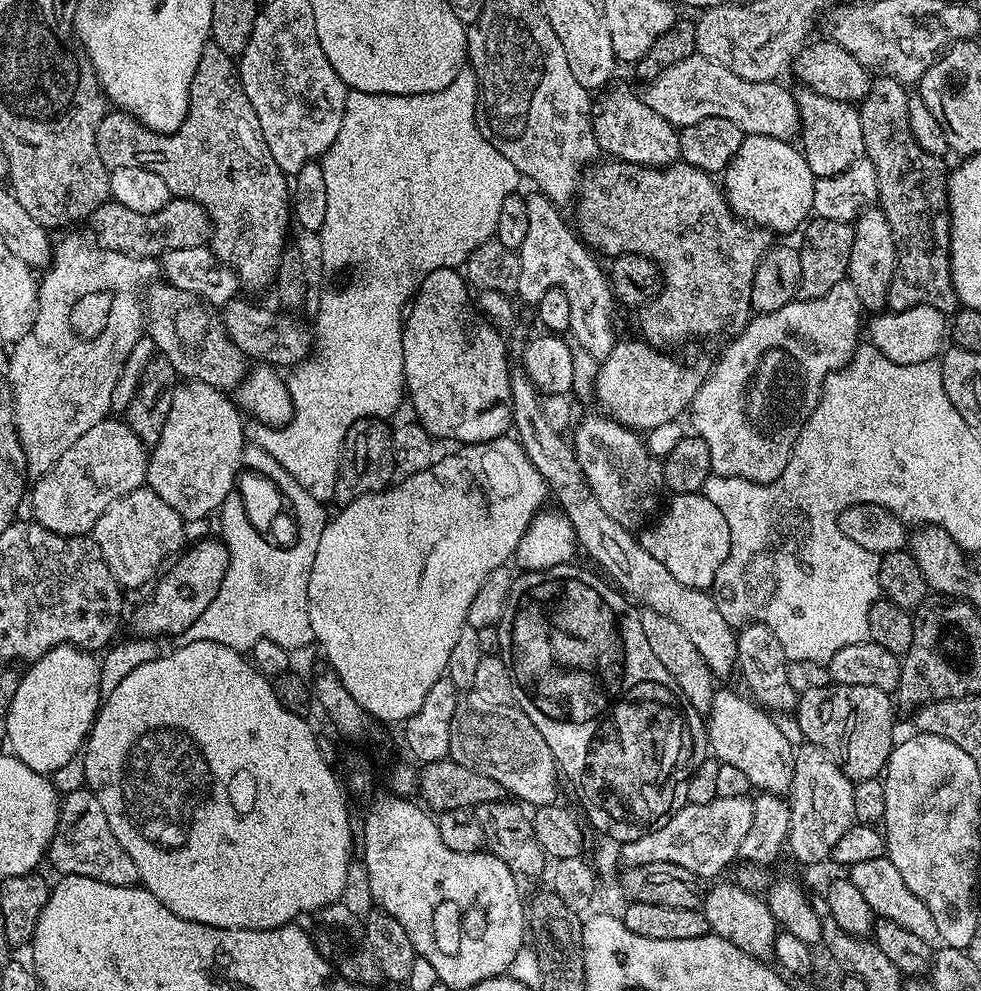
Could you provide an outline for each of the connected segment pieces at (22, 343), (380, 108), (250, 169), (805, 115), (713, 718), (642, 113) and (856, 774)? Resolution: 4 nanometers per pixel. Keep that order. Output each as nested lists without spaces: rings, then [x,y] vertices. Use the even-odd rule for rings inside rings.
[[[68,236],[61,244],[55,245],[50,263],[42,272],[44,280],[42,276],[38,284],[34,326],[30,326],[27,334],[14,345],[8,358],[16,429],[26,454],[28,474],[32,478],[47,474],[54,462],[58,462],[58,458],[62,458],[62,454],[66,454],[66,450],[70,450],[70,446],[74,446],[90,426],[98,426],[98,422],[112,412],[118,374],[122,374],[122,366],[126,358],[130,358],[130,350],[134,350],[146,332],[146,304],[142,299],[142,289],[149,283],[151,263],[102,248],[99,243],[89,240]]]
[[[471,67],[465,68],[446,86],[437,92],[430,94],[414,94],[413,96],[395,96],[394,94],[370,94],[369,92],[349,91],[346,98],[346,110],[342,114],[342,126],[338,130],[338,138],[327,150],[324,151],[319,161],[322,166],[322,174],[326,174],[326,222],[318,233],[320,239],[320,260],[328,268],[353,268],[356,277],[352,284],[345,286],[341,292],[328,292],[320,300],[320,309],[316,312],[316,324],[314,323],[314,355],[302,364],[287,373],[286,383],[288,393],[292,399],[292,418],[283,426],[252,426],[246,432],[247,439],[253,444],[262,446],[272,458],[278,458],[278,462],[316,500],[328,502],[335,497],[336,479],[338,478],[338,466],[340,465],[340,451],[344,445],[346,434],[350,426],[359,420],[373,418],[392,418],[396,407],[406,396],[404,387],[404,359],[402,358],[402,330],[404,329],[404,317],[406,305],[413,299],[414,293],[420,286],[421,280],[434,270],[439,268],[459,269],[467,265],[470,254],[482,246],[482,242],[493,239],[498,226],[498,213],[502,210],[502,202],[506,202],[508,196],[517,191],[522,184],[520,171],[510,162],[510,158],[503,156],[486,138],[482,138],[482,130],[478,130],[478,101],[480,99],[480,87],[476,81]]]
[[[209,42],[202,50],[198,70],[194,70],[194,78],[190,82],[188,113],[176,132],[155,132],[135,120],[128,112],[108,110],[105,111],[102,122],[98,122],[96,145],[98,158],[102,158],[108,169],[142,166],[142,170],[158,174],[158,178],[162,178],[162,182],[166,182],[166,186],[172,191],[173,197],[193,200],[204,207],[212,219],[210,247],[217,260],[236,273],[245,289],[264,288],[267,284],[269,287],[275,281],[276,270],[280,266],[288,238],[290,180],[280,169],[278,162],[274,162],[262,138],[258,114],[254,114],[250,98],[246,98],[237,61],[227,56],[218,45]]]
[[[800,86],[794,92],[796,109],[800,115],[798,144],[802,149],[812,175],[833,176],[840,174],[864,156],[862,122],[859,111],[851,104],[843,104],[834,98],[822,98],[822,94],[810,92]]]
[[[717,687],[712,694],[712,705],[706,713],[708,747],[711,755],[721,764],[729,764],[746,773],[753,789],[784,794],[792,786],[796,754],[794,746],[782,734],[779,723],[775,719],[772,721],[767,714],[751,699],[743,700],[730,689]]]
[[[611,81],[593,99],[591,128],[600,150],[613,159],[644,167],[662,168],[680,160],[680,135],[656,110],[645,104],[643,97],[636,94],[626,82]]]
[[[846,686],[806,690],[799,693],[794,719],[807,743],[826,750],[826,754],[850,781],[874,780],[888,766],[894,747],[892,740],[892,700],[878,686]]]

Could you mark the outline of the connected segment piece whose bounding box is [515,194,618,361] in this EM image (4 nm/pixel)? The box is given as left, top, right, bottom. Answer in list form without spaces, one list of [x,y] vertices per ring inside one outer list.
[[[529,195],[526,199],[526,219],[530,222],[526,225],[526,242],[518,250],[520,253],[520,265],[522,266],[522,275],[518,278],[518,290],[515,295],[528,303],[528,306],[535,306],[546,294],[546,290],[551,288],[561,288],[570,298],[570,332],[576,335],[575,343],[581,349],[589,352],[597,361],[605,360],[610,354],[610,350],[618,342],[618,336],[612,329],[612,308],[614,309],[614,297],[610,287],[609,277],[602,269],[596,265],[597,257],[586,247],[584,241],[574,231],[570,225],[564,221],[564,216],[557,205],[542,195]]]

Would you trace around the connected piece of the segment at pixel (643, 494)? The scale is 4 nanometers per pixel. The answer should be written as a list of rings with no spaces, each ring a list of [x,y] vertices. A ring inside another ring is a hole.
[[[606,414],[579,417],[570,436],[576,451],[578,466],[584,481],[590,486],[592,496],[628,532],[639,533],[661,511],[660,495],[665,495],[664,465],[653,458],[648,445],[635,431],[625,428]]]

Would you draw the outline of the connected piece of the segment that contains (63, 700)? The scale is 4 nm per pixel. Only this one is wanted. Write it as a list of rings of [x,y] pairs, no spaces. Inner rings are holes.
[[[60,644],[50,649],[42,658],[31,661],[20,677],[18,694],[10,702],[8,711],[8,738],[12,744],[11,755],[17,756],[30,770],[51,774],[58,771],[66,762],[77,759],[92,730],[96,713],[100,710],[102,695],[99,688],[100,665],[91,651],[74,648],[71,644]]]

